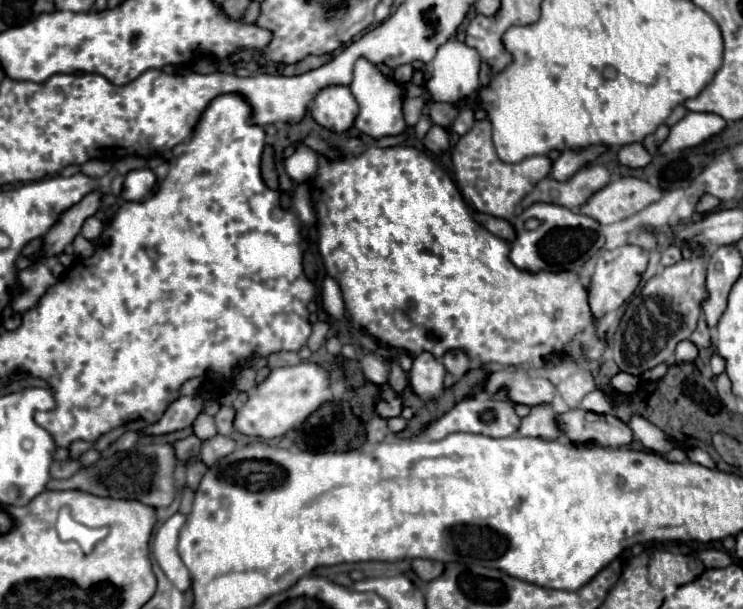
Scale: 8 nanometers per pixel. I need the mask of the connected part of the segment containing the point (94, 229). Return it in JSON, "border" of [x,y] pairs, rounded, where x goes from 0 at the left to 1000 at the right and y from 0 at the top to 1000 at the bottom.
{"border":[[[121,356],[118,363],[113,363],[110,386],[113,386],[116,392],[121,392],[121,396],[132,396],[135,386],[137,386],[137,379],[140,379],[140,373],[137,373],[137,366],[135,366],[129,356]]]}

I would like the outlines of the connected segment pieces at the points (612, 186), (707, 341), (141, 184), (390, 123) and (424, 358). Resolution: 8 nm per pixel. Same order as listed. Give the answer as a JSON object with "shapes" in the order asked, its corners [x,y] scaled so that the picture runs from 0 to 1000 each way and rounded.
{"shapes":[[[[837,291],[813,304],[802,314],[783,340],[781,350],[802,360],[808,369],[832,366],[859,346],[869,343],[875,333],[891,323],[888,310],[880,310],[869,297],[853,291]]],[[[948,524],[939,527],[939,537],[937,537],[937,544],[931,547],[929,560],[931,560],[937,570],[945,570],[945,573],[953,573],[953,570],[958,567],[958,547],[956,547],[956,540],[953,540],[953,534],[950,534]]],[[[183,278],[175,281],[167,294],[167,310],[164,310],[164,327],[167,330],[188,330],[199,317],[205,317],[210,304],[210,287],[202,278]]],[[[485,94],[476,103],[476,130],[471,136],[471,149],[482,169],[482,192],[476,199],[476,209],[503,228],[522,225],[522,222],[536,222],[546,212],[546,199],[541,189],[541,169],[546,156],[546,140],[533,136],[530,130],[520,126],[506,107],[501,107],[495,97]]],[[[565,580],[557,586],[557,603],[552,609],[552,635],[565,652],[590,652],[598,642],[598,632],[595,632],[598,616],[600,616],[600,603],[595,599],[592,589],[581,586],[581,580]]]]}

